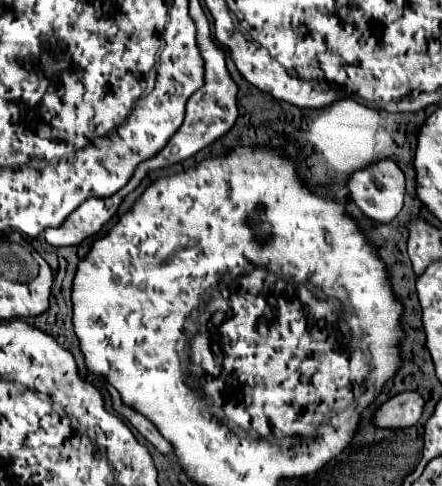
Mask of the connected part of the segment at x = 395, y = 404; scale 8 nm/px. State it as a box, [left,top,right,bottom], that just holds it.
[375,391,425,429]

